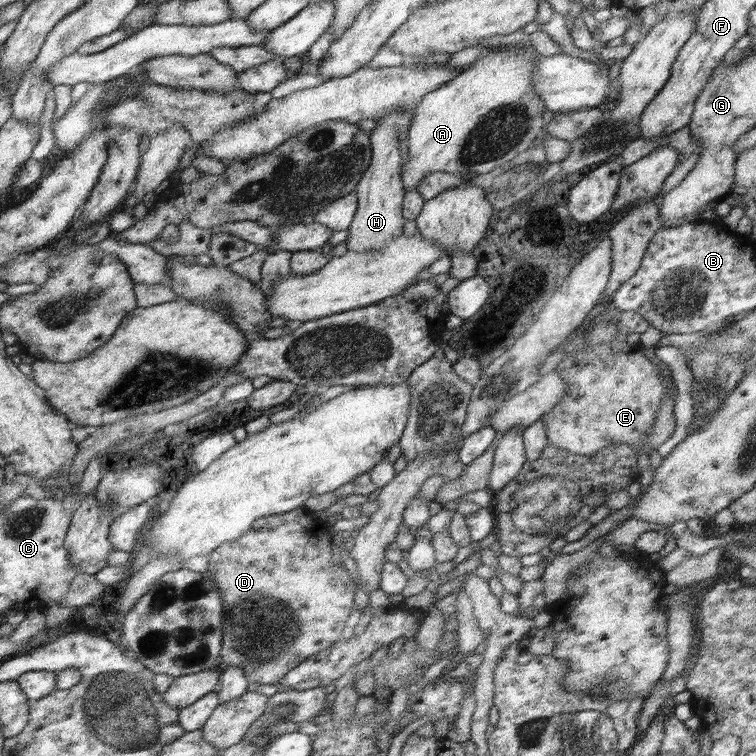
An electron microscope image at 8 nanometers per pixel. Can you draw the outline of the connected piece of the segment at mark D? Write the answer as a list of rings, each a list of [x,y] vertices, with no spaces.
[[[303,505],[285,514],[260,518],[243,537],[209,555],[207,570],[220,587],[225,606],[220,655],[225,667],[242,667],[250,683],[278,685],[307,658],[340,641],[354,607],[356,584],[348,569],[332,562],[326,525]]]

